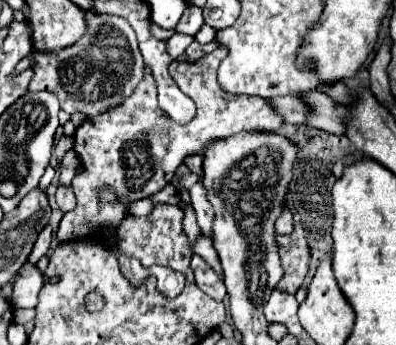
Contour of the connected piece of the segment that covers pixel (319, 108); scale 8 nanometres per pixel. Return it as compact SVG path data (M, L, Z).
M309 91L305 95L301 95L305 99L305 103L311 105L311 117L307 119L307 125L311 127L319 127L327 133L335 133L335 135L343 135L345 131L345 107L337 105L335 109L335 101L331 97L327 97L321 91Z

